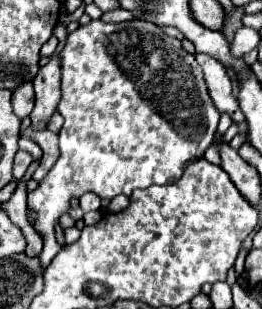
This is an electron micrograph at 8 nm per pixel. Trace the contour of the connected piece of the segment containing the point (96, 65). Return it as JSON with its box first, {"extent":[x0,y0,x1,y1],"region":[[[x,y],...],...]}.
{"extent":[29,20,219,270],"region":[[[91,20],[89,24],[85,26],[79,26],[75,32],[71,32],[67,36],[67,42],[63,46],[63,50],[59,52],[59,58],[61,58],[61,92],[63,92],[63,98],[59,102],[59,114],[65,118],[63,122],[63,128],[59,132],[59,146],[61,146],[61,156],[59,160],[55,162],[53,170],[43,178],[43,182],[39,184],[37,190],[29,192],[29,208],[37,214],[37,220],[35,220],[35,230],[43,236],[43,252],[39,254],[41,258],[41,270],[45,270],[49,266],[49,262],[55,258],[55,254],[61,250],[61,246],[57,244],[55,240],[55,222],[59,220],[59,216],[63,212],[69,210],[69,200],[71,198],[79,198],[83,196],[85,192],[95,192],[99,194],[101,198],[115,198],[119,194],[125,194],[125,196],[131,196],[131,192],[135,188],[149,188],[153,184],[173,184],[181,178],[183,170],[187,168],[187,164],[191,160],[201,160],[205,150],[215,142],[215,134],[217,134],[217,124],[219,124],[219,112],[217,108],[213,106],[213,100],[207,92],[207,84],[203,80],[203,72],[201,72],[201,66],[195,62],[195,56],[185,52],[181,42],[175,40],[175,38],[169,38],[165,36],[165,32],[155,26],[153,22],[143,22],[143,20],[133,20],[133,22],[119,22],[119,24],[107,24],[103,20]]]}

